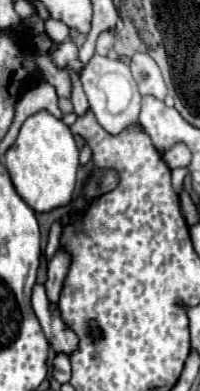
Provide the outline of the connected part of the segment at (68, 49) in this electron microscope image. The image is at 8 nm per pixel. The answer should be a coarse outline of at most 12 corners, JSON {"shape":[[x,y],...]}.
{"shape":[[71,40],[61,42],[51,56],[55,64],[65,68],[71,64],[77,72],[77,46]]}

